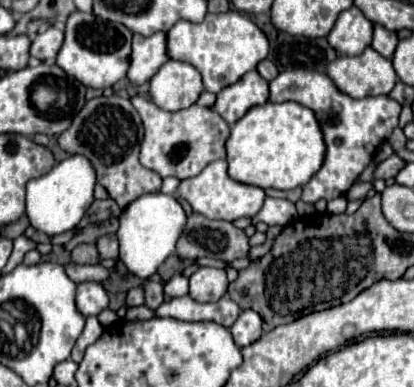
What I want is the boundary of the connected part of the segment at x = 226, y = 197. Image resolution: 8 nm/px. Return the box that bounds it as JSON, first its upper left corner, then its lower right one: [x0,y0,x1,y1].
[176,161,266,221]

